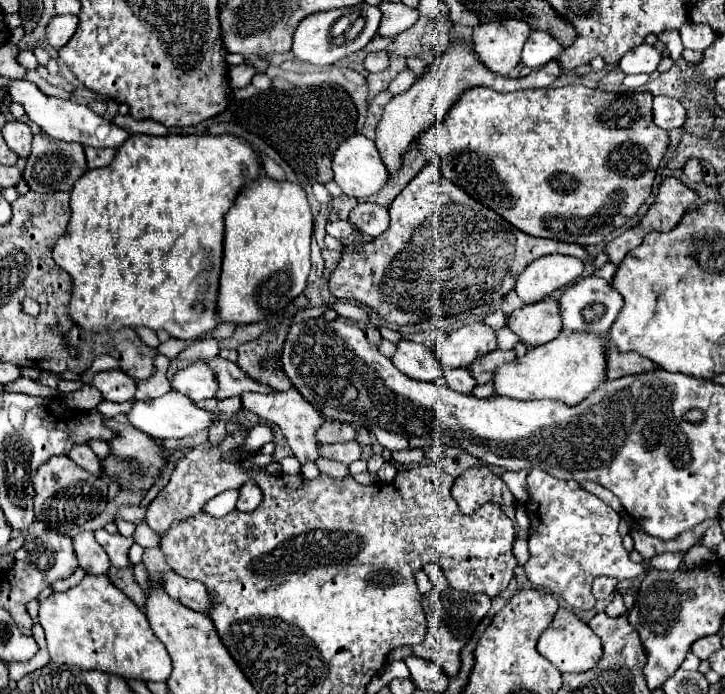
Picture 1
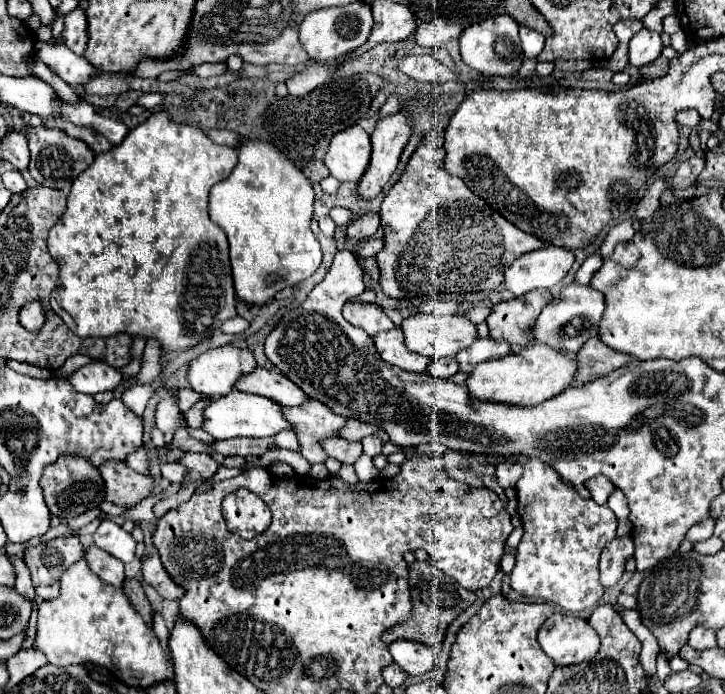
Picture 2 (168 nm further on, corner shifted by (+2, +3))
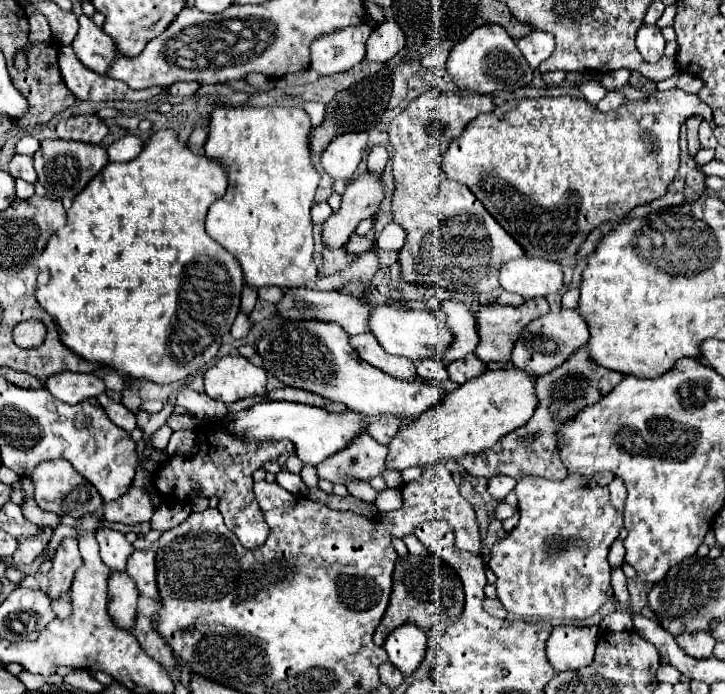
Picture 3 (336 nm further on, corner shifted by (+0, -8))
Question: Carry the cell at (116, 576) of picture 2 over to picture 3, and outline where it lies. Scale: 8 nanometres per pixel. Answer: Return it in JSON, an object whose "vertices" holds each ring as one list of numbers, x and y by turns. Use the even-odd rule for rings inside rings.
{"vertices":[[112,572,108,580,108,614,126,632,132,632,136,624,136,600,138,592,132,578,126,572]]}

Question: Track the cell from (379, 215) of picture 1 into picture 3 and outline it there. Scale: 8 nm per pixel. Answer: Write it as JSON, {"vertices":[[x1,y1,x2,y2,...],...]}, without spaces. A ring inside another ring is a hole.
{"vertices":[[354,234,350,240,348,240,348,244,346,244,346,254,352,254,352,256,358,256,358,254,362,254,362,252,368,252,370,248,372,248,372,240,368,240,368,238,364,238,364,236,358,236,358,234]]}

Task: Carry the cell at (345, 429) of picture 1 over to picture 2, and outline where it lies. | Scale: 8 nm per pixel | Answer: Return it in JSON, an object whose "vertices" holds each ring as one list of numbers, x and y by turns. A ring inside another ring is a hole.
{"vertices":[[348,419,346,425,338,431,338,437,346,439,346,441,362,441,364,437,376,433,378,427,374,425,366,425,366,423,360,423,360,421,354,421,354,419]]}

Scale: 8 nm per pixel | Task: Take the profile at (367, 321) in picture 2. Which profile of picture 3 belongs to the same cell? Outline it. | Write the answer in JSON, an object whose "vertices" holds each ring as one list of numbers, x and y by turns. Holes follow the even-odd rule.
{"vertices":[[288,288,284,298,276,304,276,316,282,320,318,320,318,322,336,322,342,326,346,334,368,332,368,304,354,298,344,296,334,290,312,290,312,288]]}

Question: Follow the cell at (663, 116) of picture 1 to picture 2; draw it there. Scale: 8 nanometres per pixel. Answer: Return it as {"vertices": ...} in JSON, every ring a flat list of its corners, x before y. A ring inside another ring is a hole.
{"vertices":[[684,109,676,115,676,123,680,127,696,127,700,123,700,115,696,109]]}

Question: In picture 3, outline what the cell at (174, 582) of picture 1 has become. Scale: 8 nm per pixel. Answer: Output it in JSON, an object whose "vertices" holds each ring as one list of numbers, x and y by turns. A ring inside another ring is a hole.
{"vertices":[[134,550,126,562,126,574,134,580,138,592,142,596,158,600,154,550]]}

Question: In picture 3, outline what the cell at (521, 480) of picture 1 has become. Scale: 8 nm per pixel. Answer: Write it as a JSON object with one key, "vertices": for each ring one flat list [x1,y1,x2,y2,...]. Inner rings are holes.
{"vertices":[[498,474,498,476,488,478,488,488,486,488,486,490,488,490,488,494,490,494,492,498,496,498,496,500,504,500,506,494,514,490,514,486,516,486,516,482,514,482,510,476,502,476,502,474]]}

